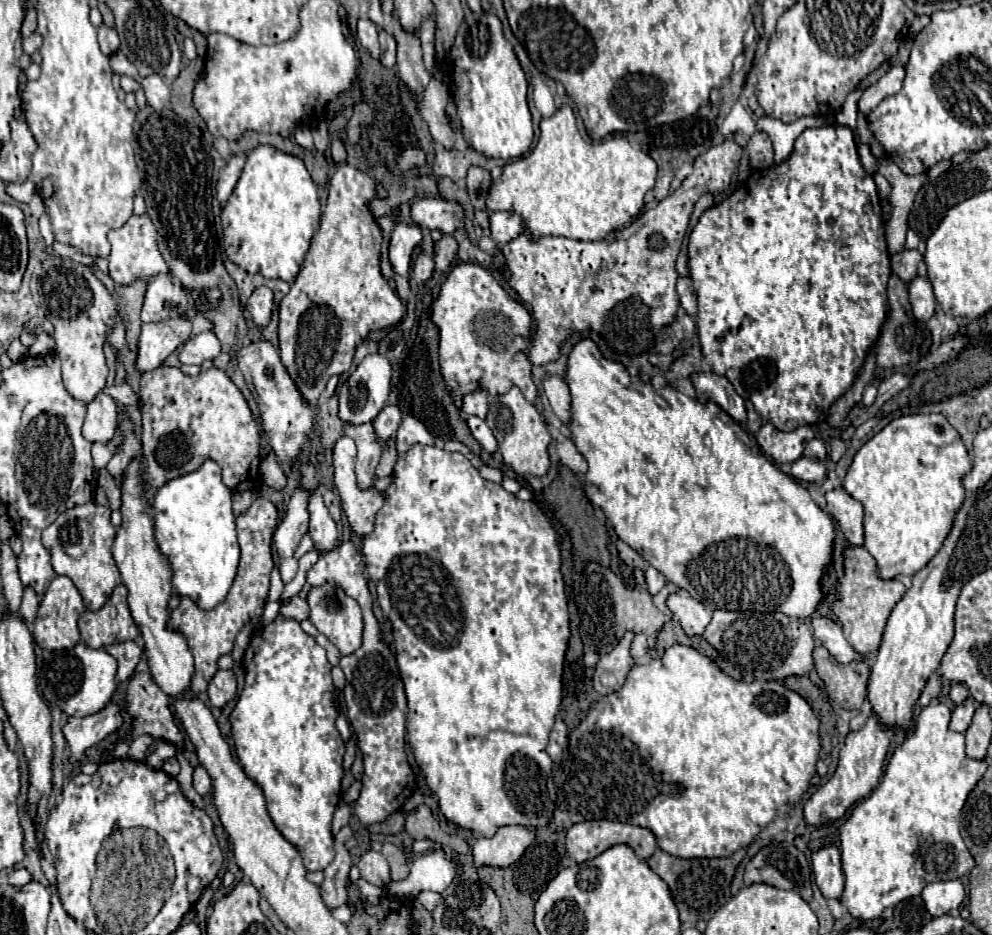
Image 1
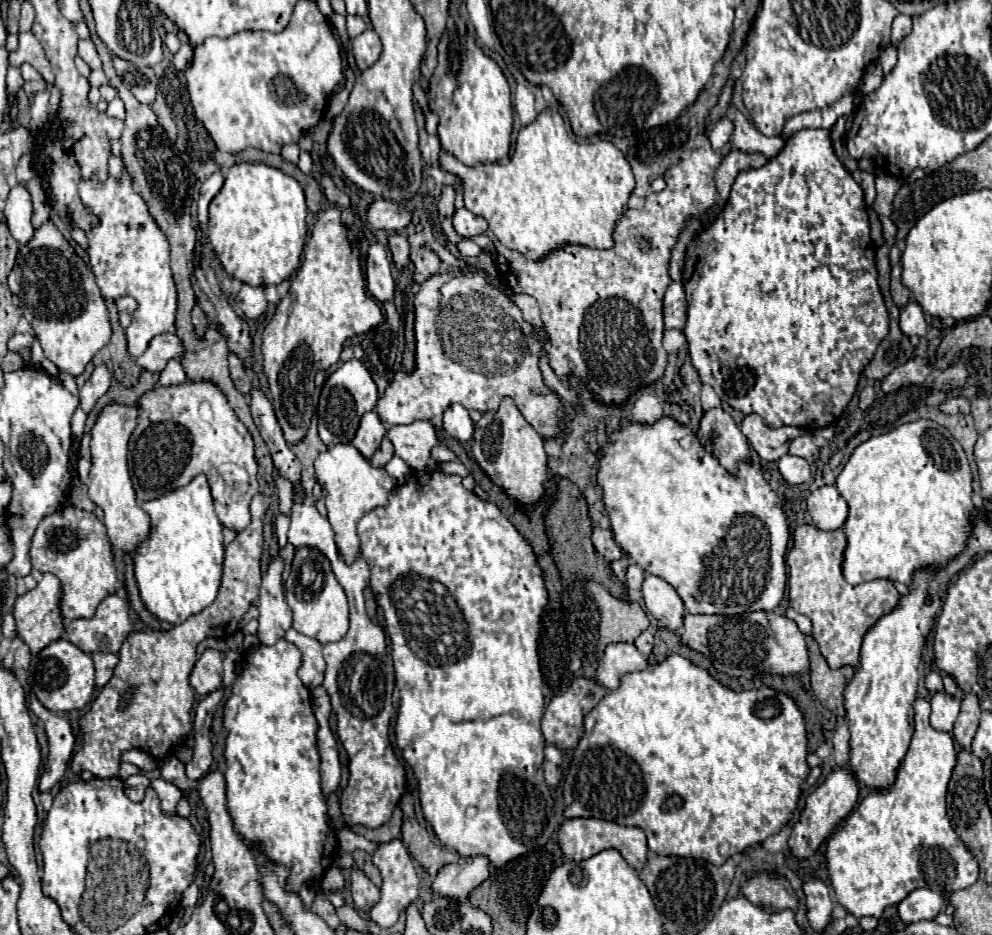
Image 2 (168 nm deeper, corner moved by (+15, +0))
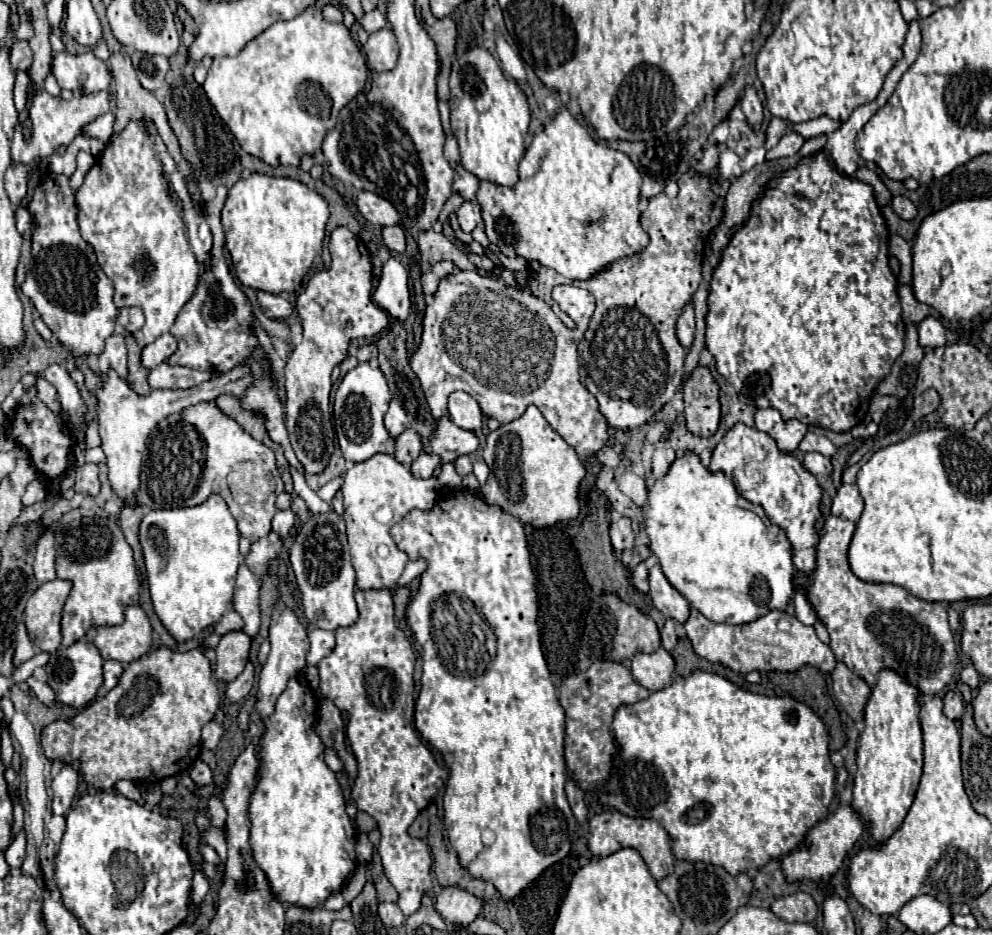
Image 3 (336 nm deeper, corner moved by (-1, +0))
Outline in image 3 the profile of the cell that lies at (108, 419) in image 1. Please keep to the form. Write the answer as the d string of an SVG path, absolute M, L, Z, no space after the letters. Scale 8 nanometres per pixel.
M112 334L106 340L104 350L98 355L89 355L87 361L94 368L100 370L104 374L104 370L114 368L120 378L128 376L128 368L126 368L126 334Z

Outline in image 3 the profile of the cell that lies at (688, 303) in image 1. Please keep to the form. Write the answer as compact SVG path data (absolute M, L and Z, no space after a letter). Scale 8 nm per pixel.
M688 304L684 308L684 314L676 322L676 336L678 336L678 340L684 348L688 348L692 344L694 330L696 330L696 326L694 326L694 308L692 308L692 304Z

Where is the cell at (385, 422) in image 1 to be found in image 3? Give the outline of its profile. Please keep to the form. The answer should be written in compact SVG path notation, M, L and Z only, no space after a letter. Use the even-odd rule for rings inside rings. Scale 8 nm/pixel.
M454 270L450 276L442 278L434 294L434 302L426 308L424 314L422 342L410 358L410 366L420 380L432 416L440 418L446 412L448 394L454 390L464 390L476 398L484 416L496 418L502 424L520 418L524 410L534 404L540 408L548 424L576 450L582 460L606 448L610 440L608 420L598 412L596 398L586 390L578 376L578 342L584 338L588 322L594 314L594 298L584 288L558 286L556 302L576 322L576 330L566 328L550 310L550 306L536 298L530 290L510 288L502 280L480 276L478 272ZM502 308L508 308L508 318Z

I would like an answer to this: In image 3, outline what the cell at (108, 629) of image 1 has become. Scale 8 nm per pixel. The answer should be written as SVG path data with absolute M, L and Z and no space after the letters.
M130 606L120 626L90 628L86 638L100 650L104 660L116 660L120 664L130 664L152 648L152 628L140 606Z

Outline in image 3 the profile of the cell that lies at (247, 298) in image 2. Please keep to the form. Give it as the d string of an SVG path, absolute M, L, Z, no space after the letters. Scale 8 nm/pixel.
M258 292L258 304L260 304L260 310L262 310L268 318L282 320L282 318L288 318L288 316L292 314L290 302L284 300L282 296L276 296L276 294Z

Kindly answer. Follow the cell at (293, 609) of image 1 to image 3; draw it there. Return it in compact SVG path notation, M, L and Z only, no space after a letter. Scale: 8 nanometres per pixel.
M290 608L282 610L278 620L270 624L270 644L272 650L268 654L266 664L260 670L260 680L258 680L258 692L260 698L256 702L256 712L260 718L268 718L274 712L278 696L286 690L286 684L290 678L294 678L304 666L306 666L306 652L308 652L308 634L306 628L300 624L300 620L294 616Z

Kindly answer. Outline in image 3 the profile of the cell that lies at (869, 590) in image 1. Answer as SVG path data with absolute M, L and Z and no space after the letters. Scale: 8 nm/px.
M838 516L824 522L816 546L816 570L806 592L808 602L830 634L836 660L866 680L870 688L878 682L878 672L890 668L904 676L920 696L938 694L954 680L958 664L956 640L944 604L914 598L902 586L870 584L856 578L848 564L848 544L854 528L852 522Z

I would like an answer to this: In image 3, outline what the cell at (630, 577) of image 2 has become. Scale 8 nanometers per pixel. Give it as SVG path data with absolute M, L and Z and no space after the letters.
M638 564L638 566L632 570L632 582L634 582L634 586L636 586L640 592L648 594L648 568L646 568L644 564Z

